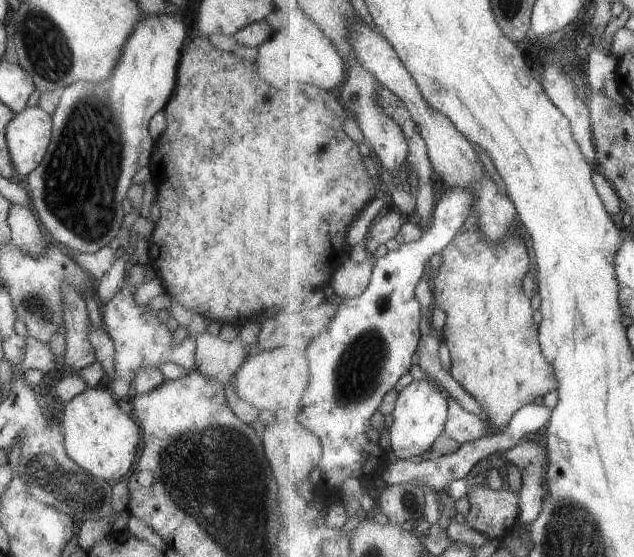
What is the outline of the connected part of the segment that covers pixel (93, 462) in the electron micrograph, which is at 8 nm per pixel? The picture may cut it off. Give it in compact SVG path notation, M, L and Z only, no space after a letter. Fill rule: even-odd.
M102 388L86 389L72 400L61 404L60 424L68 456L78 466L111 484L124 478L134 464L141 428L120 408L116 396Z

